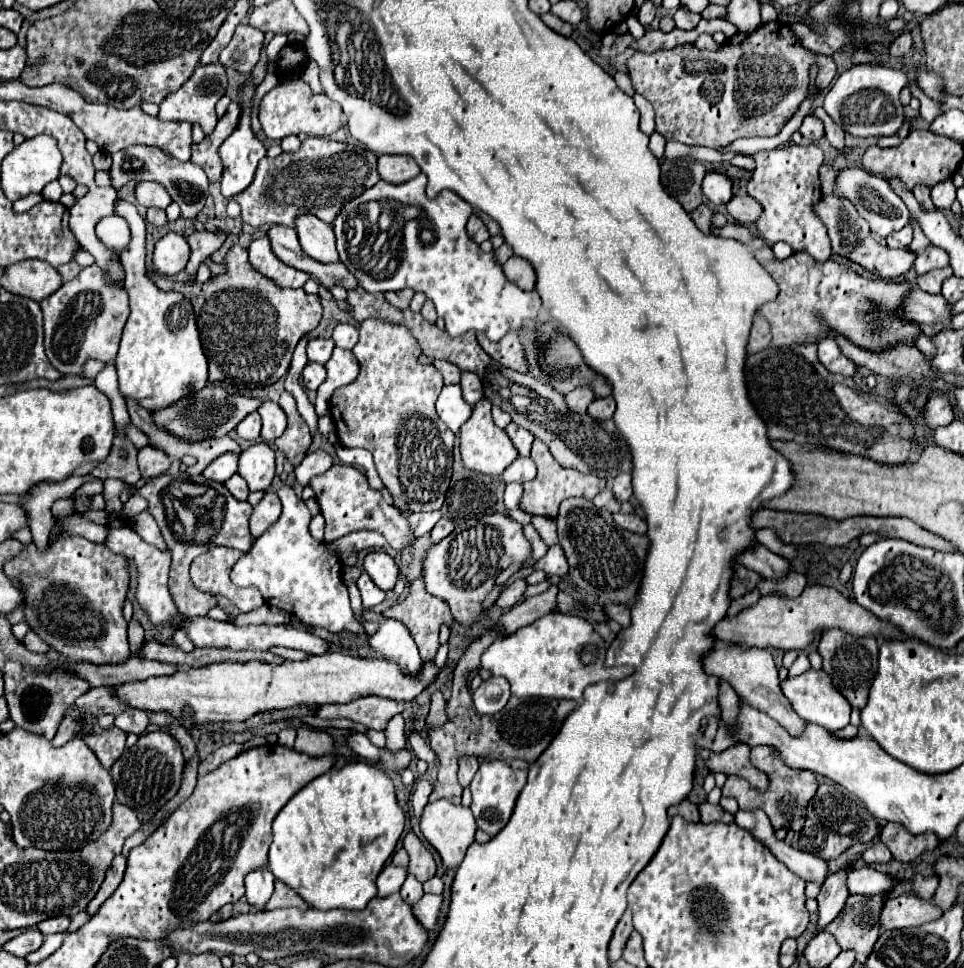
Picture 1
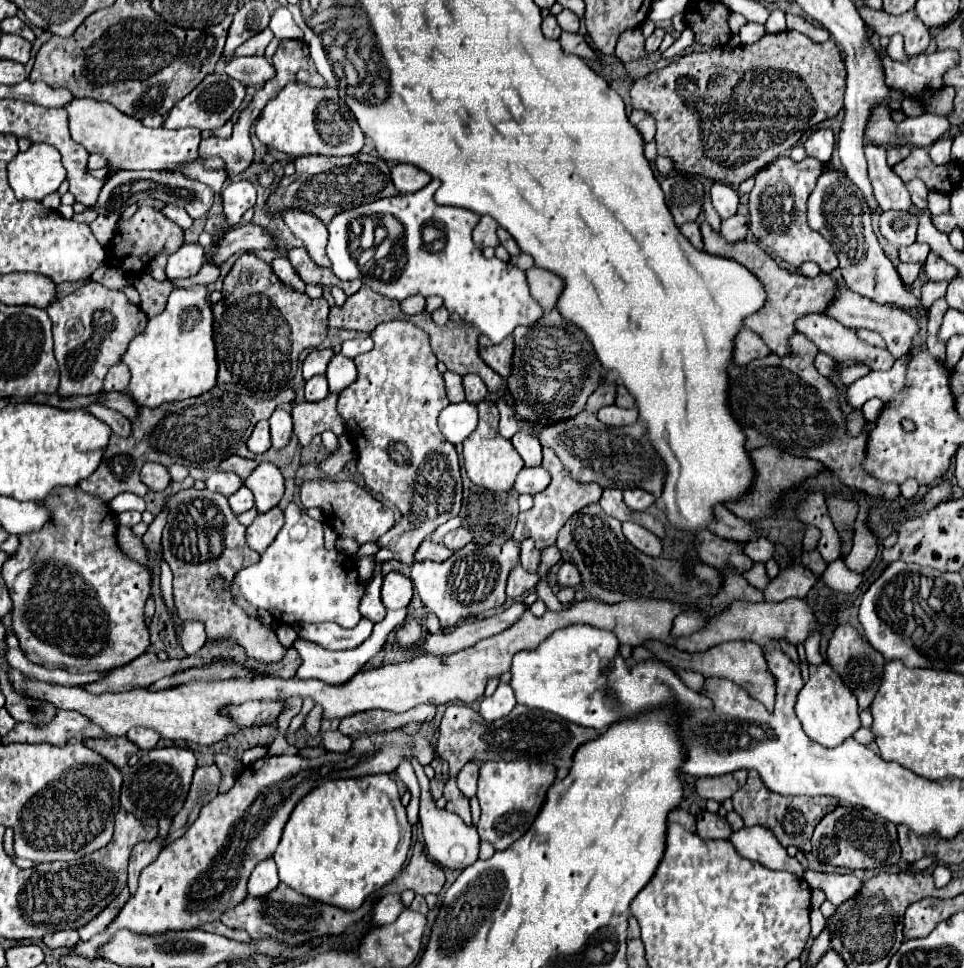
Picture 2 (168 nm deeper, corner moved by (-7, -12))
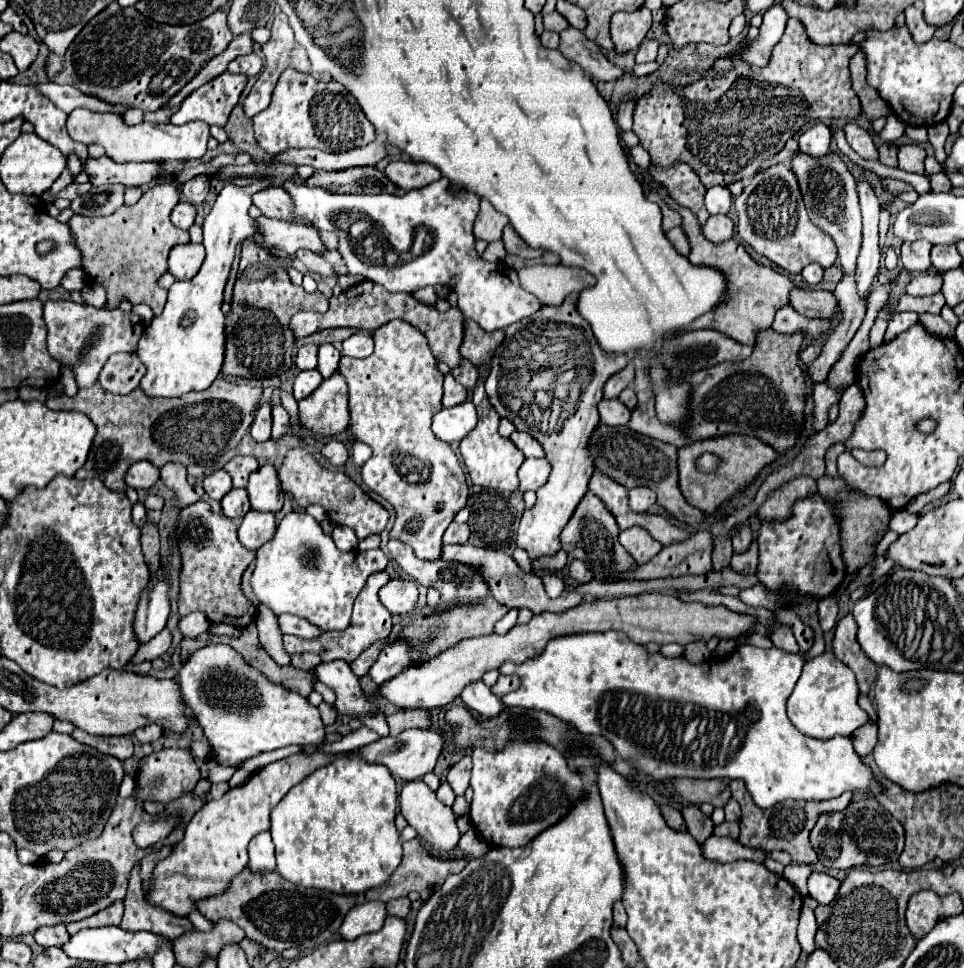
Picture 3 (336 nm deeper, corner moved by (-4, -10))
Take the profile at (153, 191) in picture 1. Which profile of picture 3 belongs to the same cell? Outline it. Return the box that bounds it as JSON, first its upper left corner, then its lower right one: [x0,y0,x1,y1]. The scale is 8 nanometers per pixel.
[172,202,196,230]

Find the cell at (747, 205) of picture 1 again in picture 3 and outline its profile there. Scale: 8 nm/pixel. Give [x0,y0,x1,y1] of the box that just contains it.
[702,216,734,242]

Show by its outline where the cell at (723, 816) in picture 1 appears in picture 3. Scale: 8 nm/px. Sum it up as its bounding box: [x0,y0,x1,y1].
[680,806,714,844]

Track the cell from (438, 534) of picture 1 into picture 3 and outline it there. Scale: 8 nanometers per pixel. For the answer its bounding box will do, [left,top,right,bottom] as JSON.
[444,522,470,544]

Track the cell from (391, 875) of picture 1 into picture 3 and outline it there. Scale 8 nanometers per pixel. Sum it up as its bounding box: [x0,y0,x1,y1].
[338,902,386,940]

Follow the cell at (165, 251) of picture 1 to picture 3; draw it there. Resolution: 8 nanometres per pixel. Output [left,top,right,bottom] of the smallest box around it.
[168,242,204,280]

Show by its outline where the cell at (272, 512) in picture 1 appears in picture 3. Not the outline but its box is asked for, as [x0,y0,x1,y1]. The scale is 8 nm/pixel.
[238,510,276,550]

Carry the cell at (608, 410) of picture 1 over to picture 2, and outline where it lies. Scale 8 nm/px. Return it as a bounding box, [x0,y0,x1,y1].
[597,406,637,426]

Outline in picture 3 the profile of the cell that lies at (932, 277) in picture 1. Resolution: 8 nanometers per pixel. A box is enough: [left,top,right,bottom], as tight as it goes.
[906,272,942,296]

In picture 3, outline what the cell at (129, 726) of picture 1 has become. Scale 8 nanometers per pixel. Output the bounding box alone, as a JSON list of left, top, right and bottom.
[134,724,162,742]

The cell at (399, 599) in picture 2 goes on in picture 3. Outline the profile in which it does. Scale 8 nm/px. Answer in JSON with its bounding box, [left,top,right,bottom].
[380,580,418,614]

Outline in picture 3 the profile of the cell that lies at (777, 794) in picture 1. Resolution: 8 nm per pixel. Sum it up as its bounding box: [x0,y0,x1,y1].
[730,780,852,864]

